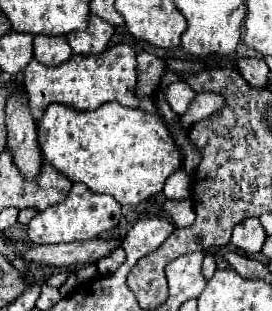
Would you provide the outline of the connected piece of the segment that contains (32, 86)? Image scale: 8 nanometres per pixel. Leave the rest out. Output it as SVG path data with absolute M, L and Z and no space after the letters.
M127 44L109 46L105 52L97 56L73 56L65 64L59 66L45 66L35 58L27 64L23 72L23 86L29 96L29 106L33 110L43 110L53 102L61 102L79 110L95 110L105 102L119 102L123 106L141 108L151 114L159 114L157 104L153 98L139 98L137 88L137 64L135 64L135 50Z

